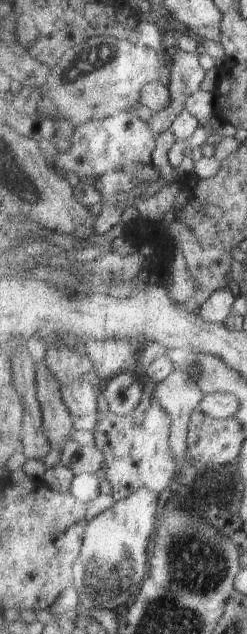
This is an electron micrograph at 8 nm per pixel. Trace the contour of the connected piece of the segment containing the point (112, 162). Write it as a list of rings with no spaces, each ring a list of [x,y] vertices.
[[[120,111],[120,115],[111,115],[108,119],[92,119],[90,123],[77,127],[70,138],[70,151],[59,153],[52,163],[66,173],[77,173],[80,178],[98,178],[108,171],[128,170],[138,163],[152,164],[156,138],[150,124],[140,119],[135,112]]]

